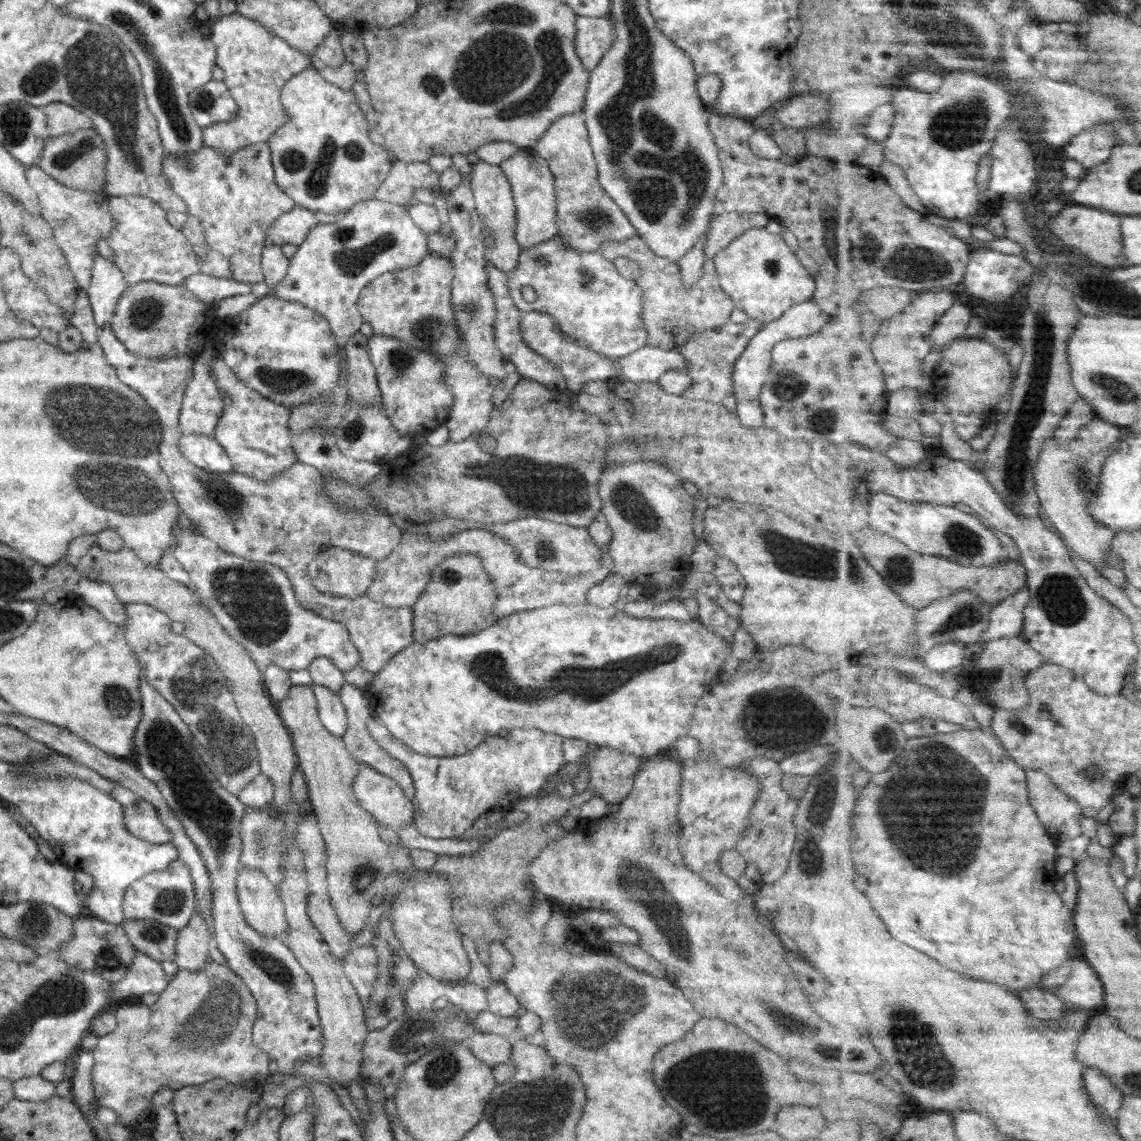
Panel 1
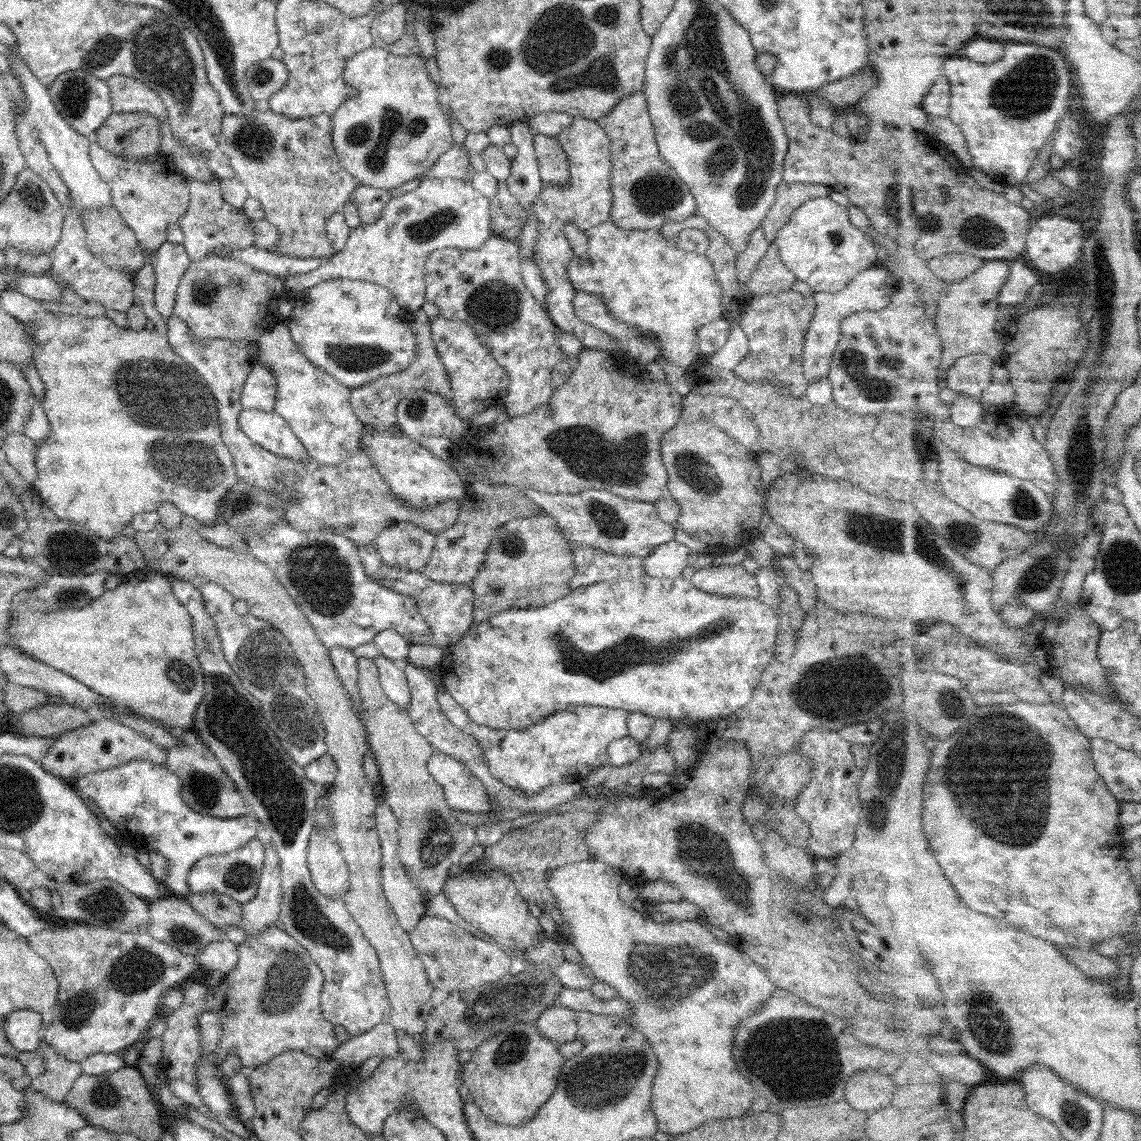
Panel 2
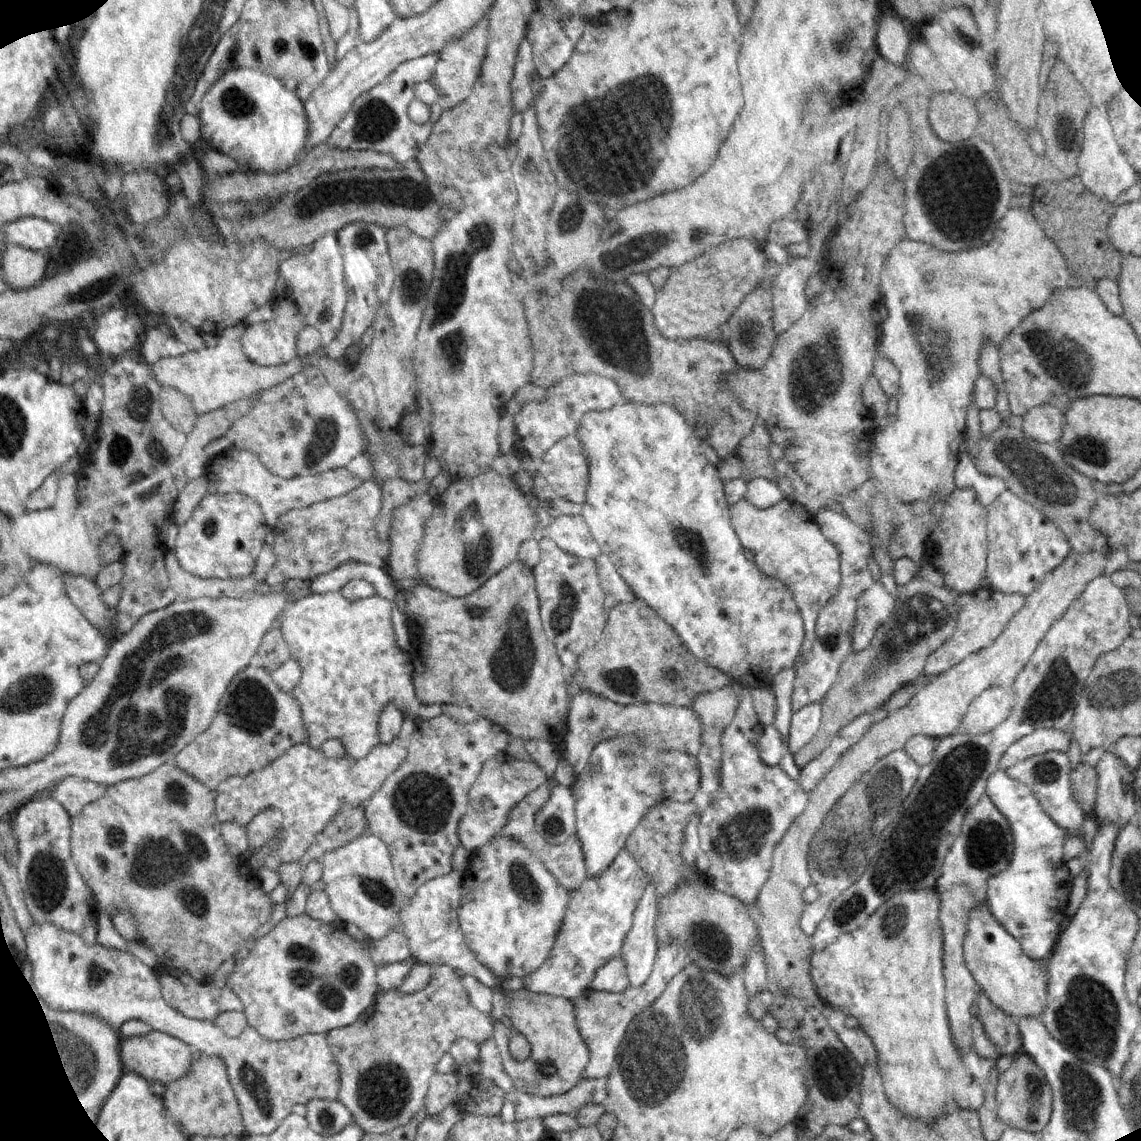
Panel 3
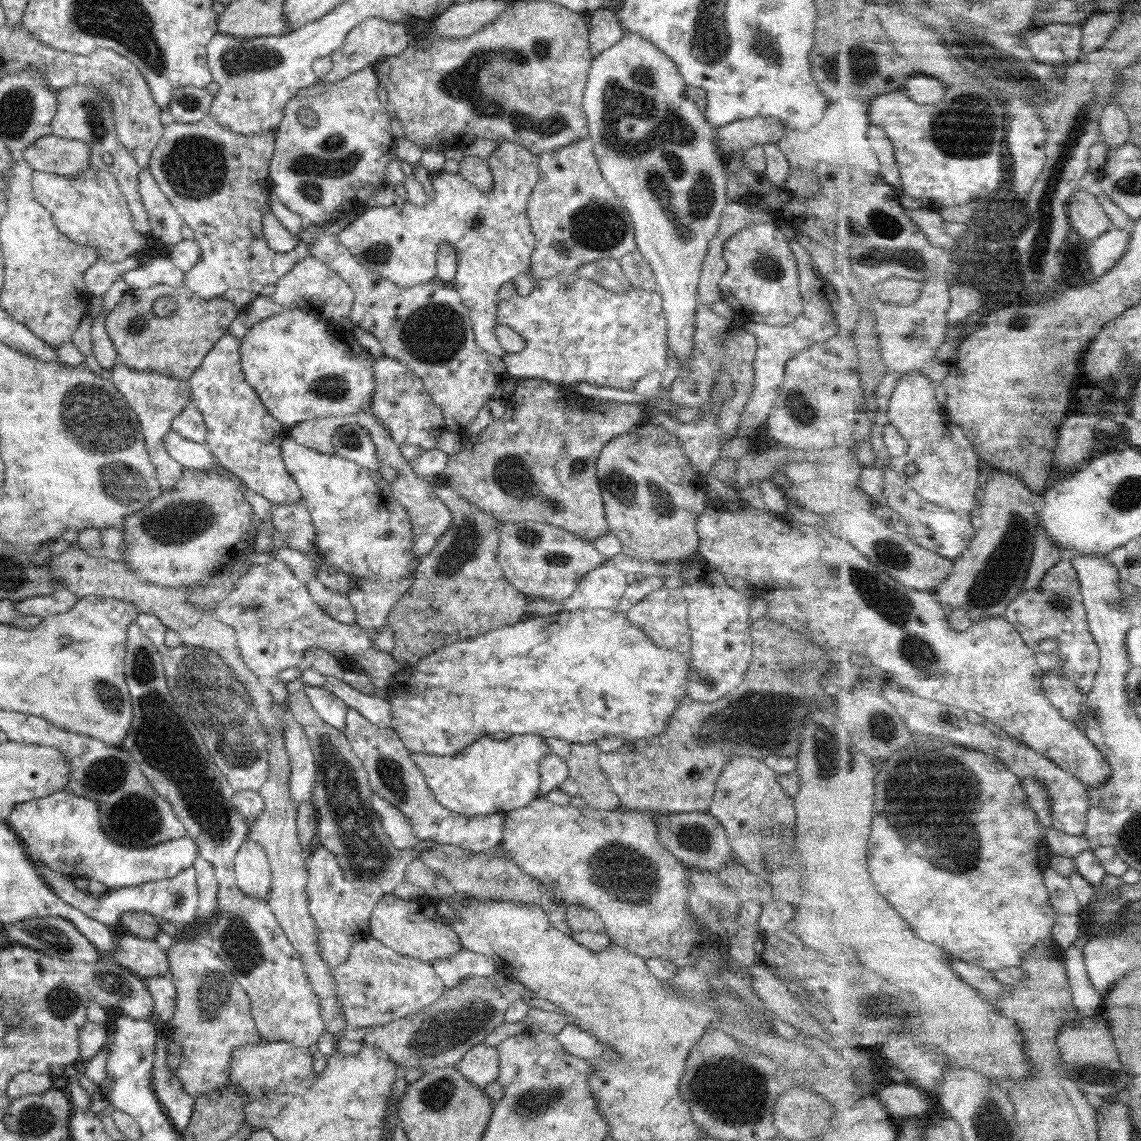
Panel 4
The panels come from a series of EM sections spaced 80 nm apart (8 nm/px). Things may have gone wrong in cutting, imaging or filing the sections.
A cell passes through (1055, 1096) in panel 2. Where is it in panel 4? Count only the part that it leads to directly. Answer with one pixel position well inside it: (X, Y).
(987, 1112)

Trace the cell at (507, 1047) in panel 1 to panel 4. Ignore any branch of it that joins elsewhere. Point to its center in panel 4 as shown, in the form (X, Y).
(480, 1065)

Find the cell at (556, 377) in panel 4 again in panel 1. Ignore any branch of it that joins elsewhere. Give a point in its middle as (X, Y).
(588, 299)

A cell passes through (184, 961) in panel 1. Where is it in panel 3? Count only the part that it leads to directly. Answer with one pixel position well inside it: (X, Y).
(1043, 740)

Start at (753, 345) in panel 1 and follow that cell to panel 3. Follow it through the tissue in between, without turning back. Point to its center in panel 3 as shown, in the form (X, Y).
(232, 469)

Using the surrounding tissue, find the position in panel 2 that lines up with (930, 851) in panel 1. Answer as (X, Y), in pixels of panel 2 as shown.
(997, 819)

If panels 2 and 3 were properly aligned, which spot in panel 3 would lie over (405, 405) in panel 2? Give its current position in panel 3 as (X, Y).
(552, 838)

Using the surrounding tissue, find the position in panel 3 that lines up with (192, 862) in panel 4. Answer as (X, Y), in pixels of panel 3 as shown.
(1003, 774)

